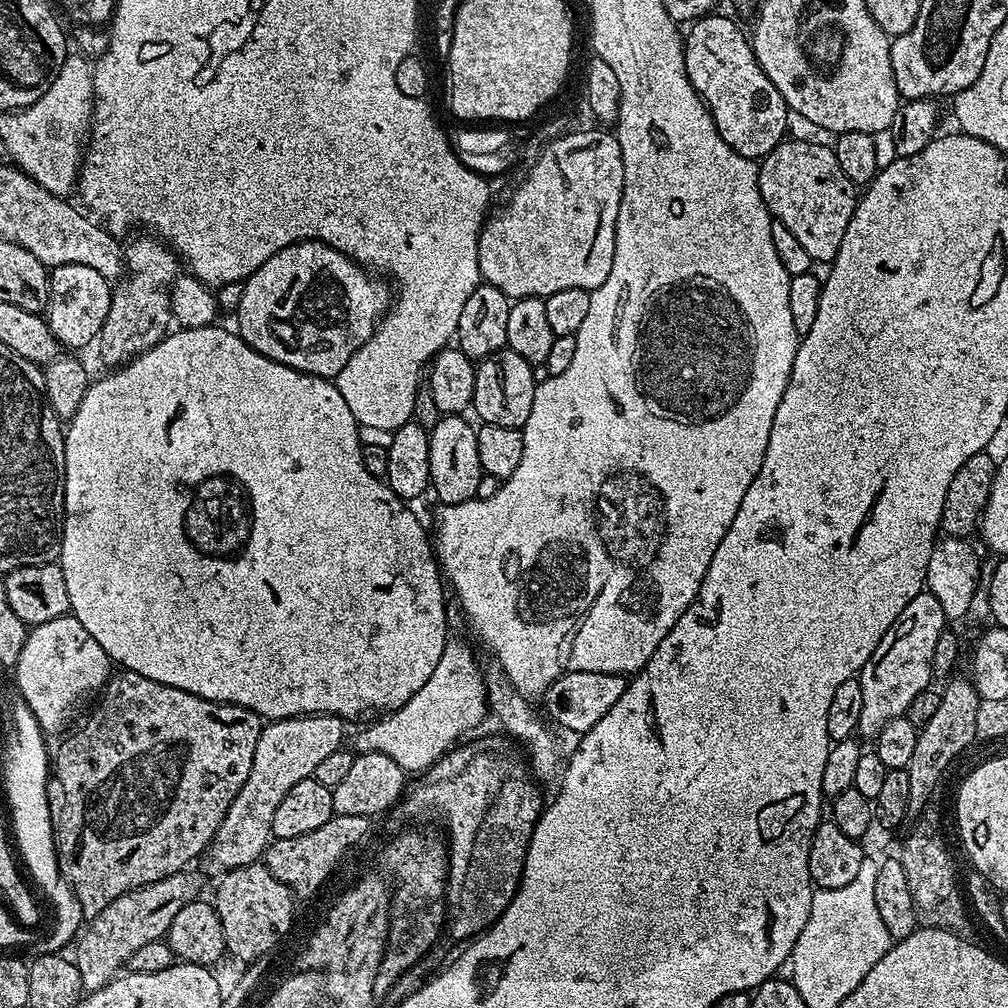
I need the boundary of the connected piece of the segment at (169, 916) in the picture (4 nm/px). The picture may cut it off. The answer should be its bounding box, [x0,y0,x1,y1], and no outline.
[74,872,202,991]

